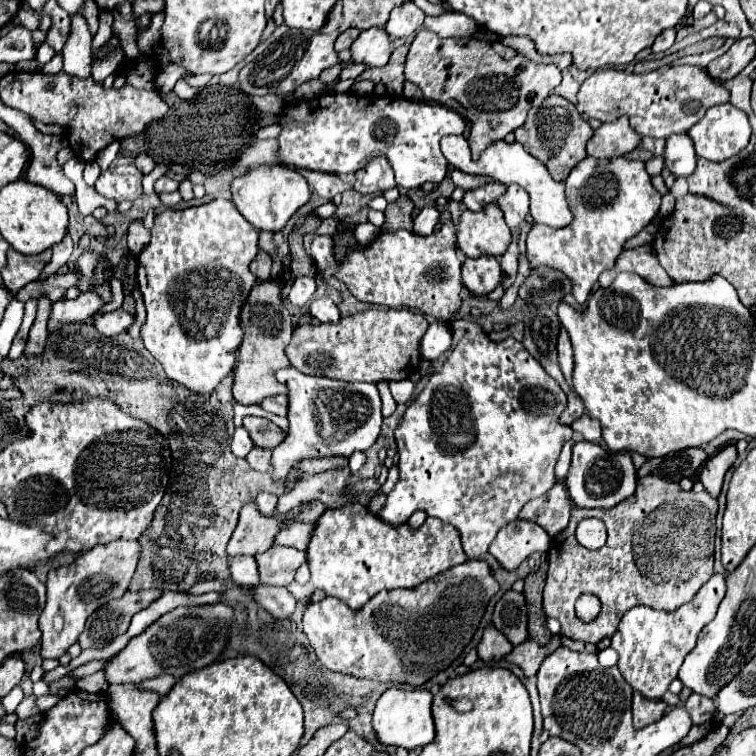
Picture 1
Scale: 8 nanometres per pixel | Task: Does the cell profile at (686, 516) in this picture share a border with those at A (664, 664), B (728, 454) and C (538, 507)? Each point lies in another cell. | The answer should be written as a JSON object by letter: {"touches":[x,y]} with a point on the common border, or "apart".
{"A":{"touches":[660,609]},"B":{"touches":[710,494]},"C":{"touches":[567,525]}}

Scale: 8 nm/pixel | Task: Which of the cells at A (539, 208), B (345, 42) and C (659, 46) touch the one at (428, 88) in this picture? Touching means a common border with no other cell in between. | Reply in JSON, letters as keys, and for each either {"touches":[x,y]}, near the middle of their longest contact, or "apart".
{"A":{"touches":[483,150]},"B":"apart","C":"apart"}

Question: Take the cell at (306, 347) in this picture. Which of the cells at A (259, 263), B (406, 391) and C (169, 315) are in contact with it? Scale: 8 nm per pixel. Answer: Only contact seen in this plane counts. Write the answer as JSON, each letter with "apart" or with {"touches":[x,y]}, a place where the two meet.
{"A":"apart","B":{"touches":[398,380]},"C":"apart"}

